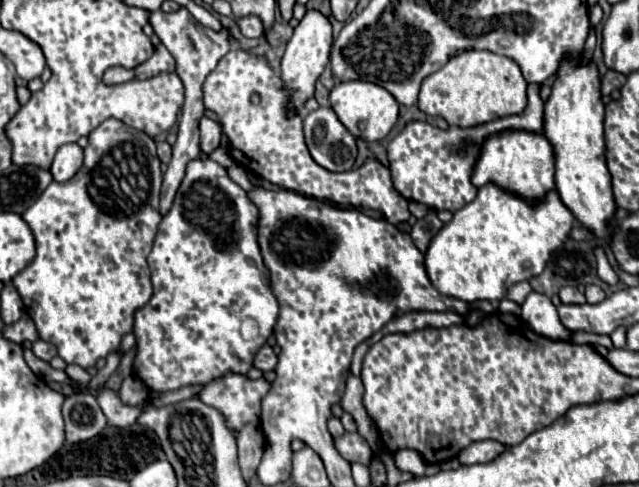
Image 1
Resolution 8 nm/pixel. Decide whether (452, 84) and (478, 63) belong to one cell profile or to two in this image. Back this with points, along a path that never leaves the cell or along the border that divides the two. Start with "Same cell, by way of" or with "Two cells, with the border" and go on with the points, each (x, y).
Same cell, by way of (465, 75)

